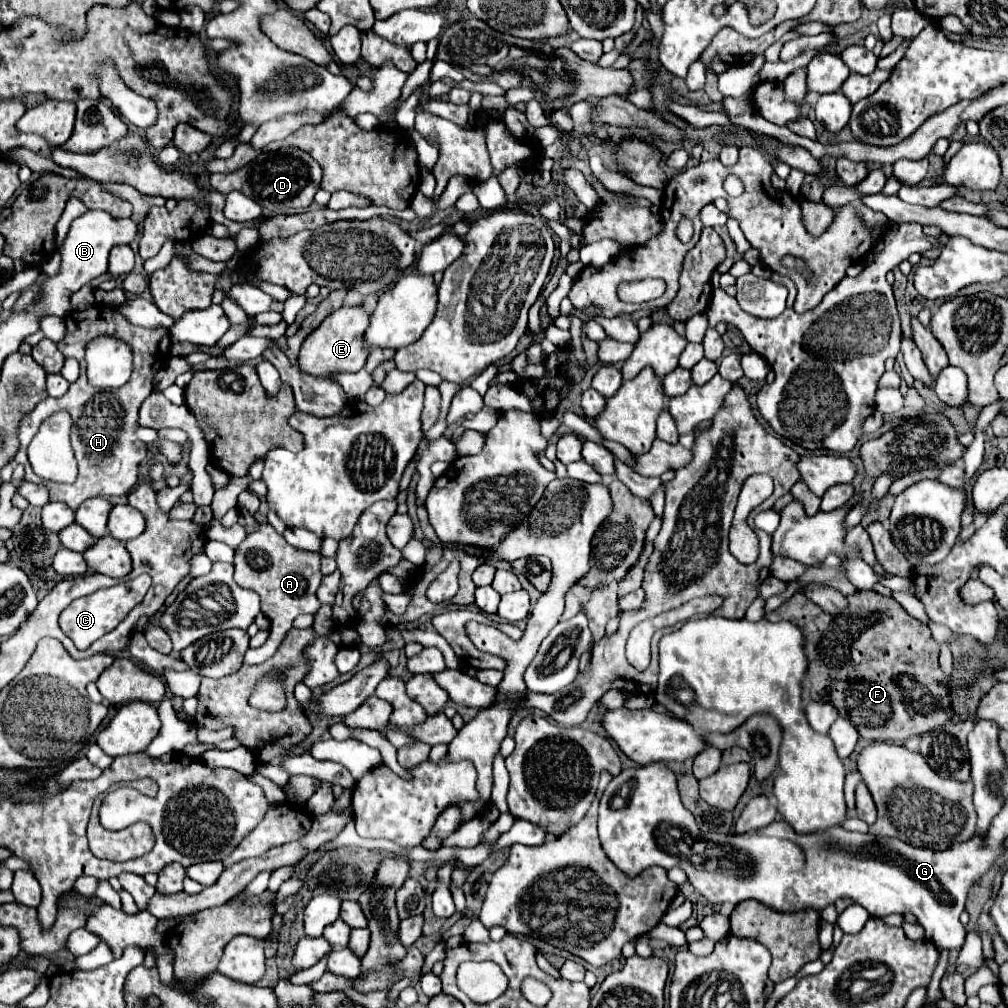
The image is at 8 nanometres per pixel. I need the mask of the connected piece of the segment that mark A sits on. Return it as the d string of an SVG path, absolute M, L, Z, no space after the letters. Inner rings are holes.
M261 523L253 533L245 537L245 541L235 549L235 581L247 589L253 589L261 597L261 611L271 621L271 633L263 647L247 649L245 661L247 665L257 665L267 661L277 647L281 645L285 633L293 627L297 615L311 613L315 615L321 607L315 591L323 579L321 575L321 555L313 551L303 551L285 541L269 523Z

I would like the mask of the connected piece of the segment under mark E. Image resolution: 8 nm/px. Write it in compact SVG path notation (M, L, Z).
M341 307L331 313L301 345L299 369L301 373L331 379L339 371L359 371L365 365L369 349L363 349L363 333L369 325L369 313L361 307Z

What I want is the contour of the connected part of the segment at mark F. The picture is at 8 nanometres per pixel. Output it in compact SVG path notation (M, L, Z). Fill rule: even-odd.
M859 591L847 597L849 609L843 615L825 615L813 601L803 593L795 593L779 609L767 615L769 621L789 621L803 631L805 655L809 661L807 677L811 681L811 699L829 701L839 715L847 717L867 741L897 741L917 733L925 733L945 723L951 713L947 711L949 701L939 681L949 679L939 669L939 647L931 637L927 625L911 617L895 599L879 595L875 591Z

